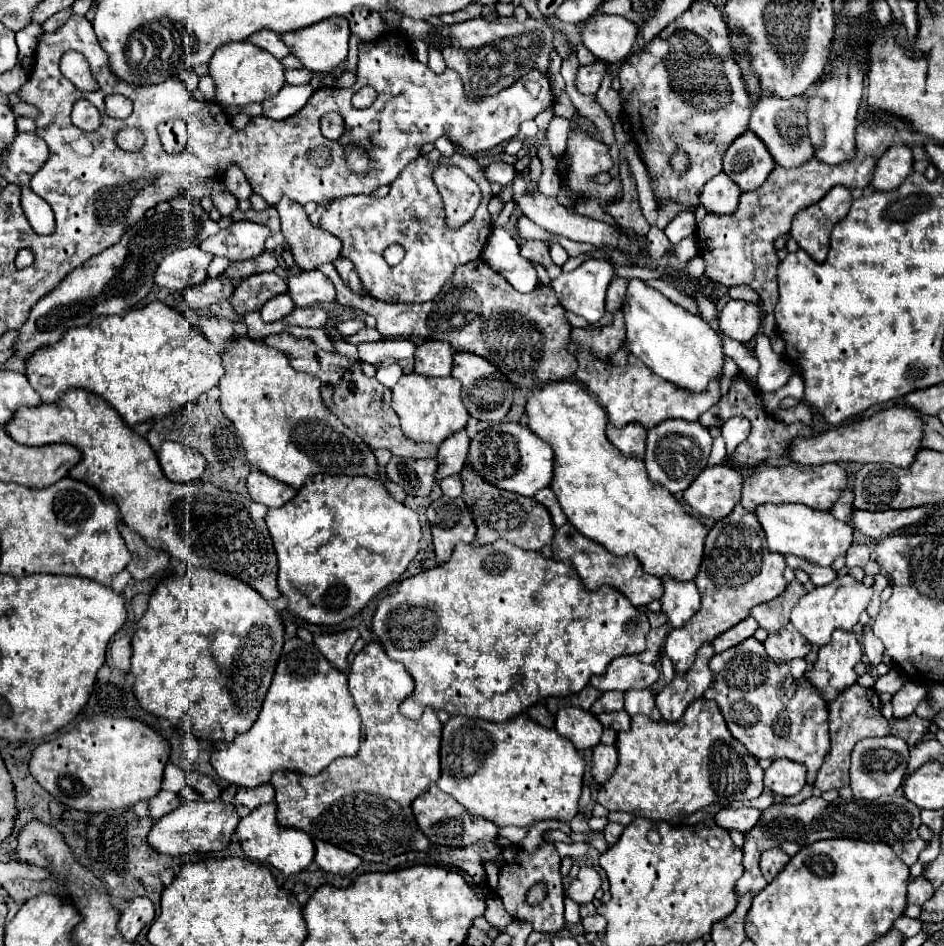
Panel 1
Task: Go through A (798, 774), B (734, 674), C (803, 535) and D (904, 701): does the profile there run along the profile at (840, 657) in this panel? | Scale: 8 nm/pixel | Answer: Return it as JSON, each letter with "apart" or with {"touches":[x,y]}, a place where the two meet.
{"A":"apart","B":{"touches":[813,687]},"C":"apart","D":"apart"}

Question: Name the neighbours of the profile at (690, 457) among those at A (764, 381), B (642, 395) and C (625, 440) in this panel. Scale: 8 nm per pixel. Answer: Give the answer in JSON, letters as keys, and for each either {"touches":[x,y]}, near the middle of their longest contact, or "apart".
{"A":"apart","B":{"touches":[672,418]},"C":{"touches":[645,444]}}

